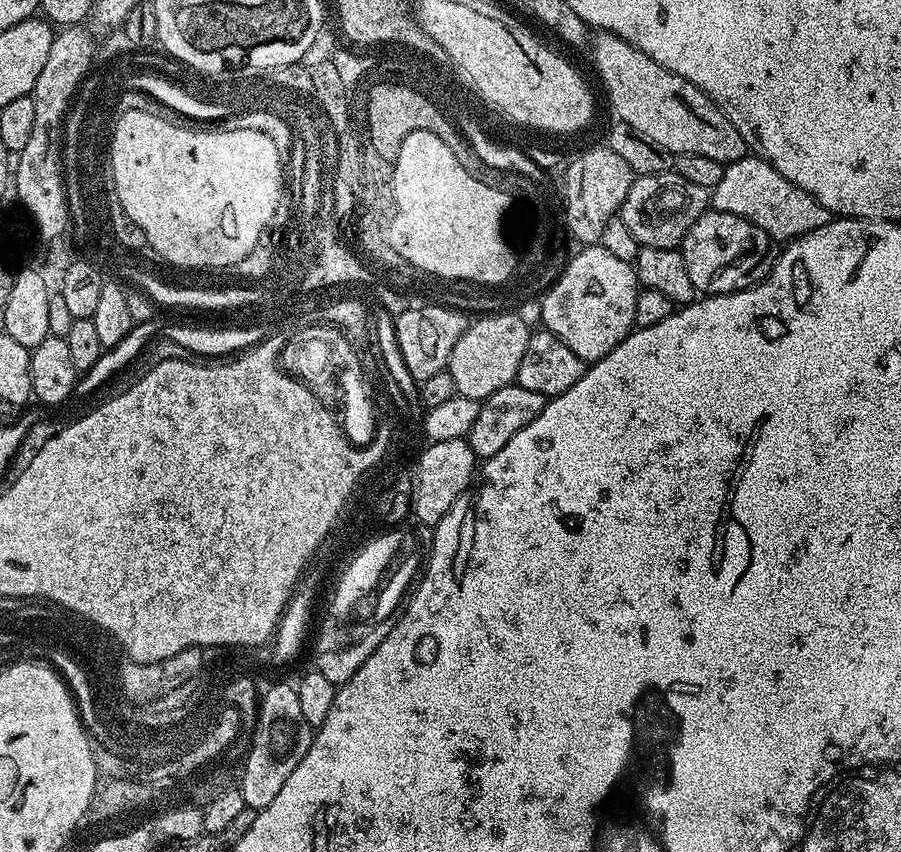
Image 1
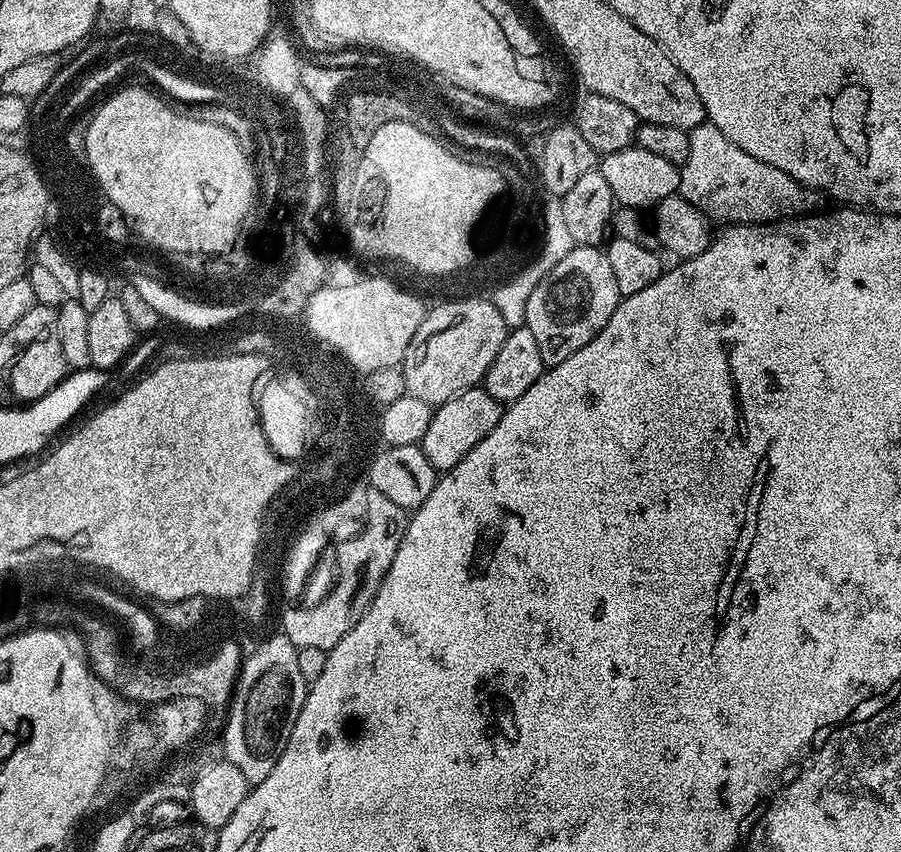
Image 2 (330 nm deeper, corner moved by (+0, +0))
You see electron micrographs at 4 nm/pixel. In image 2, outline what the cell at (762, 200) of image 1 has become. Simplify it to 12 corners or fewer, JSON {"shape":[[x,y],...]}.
{"shape":[[688,133],[679,195],[725,225],[811,216],[821,193],[734,146]]}

